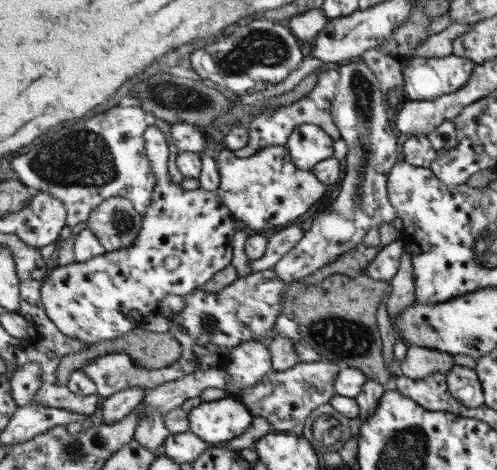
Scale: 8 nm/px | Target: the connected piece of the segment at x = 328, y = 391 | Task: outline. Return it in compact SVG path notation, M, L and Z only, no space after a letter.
M300 362L296 367L284 371L270 372L256 387L250 387L244 397L244 404L251 410L257 419L266 418L272 422L275 432L293 433L304 436L304 424L308 414L316 408L325 406L336 396L334 381L342 368L336 362Z

